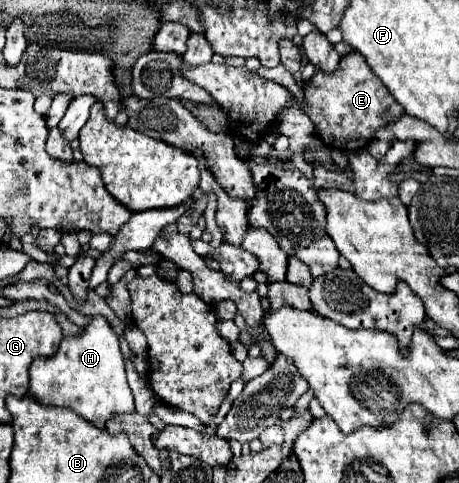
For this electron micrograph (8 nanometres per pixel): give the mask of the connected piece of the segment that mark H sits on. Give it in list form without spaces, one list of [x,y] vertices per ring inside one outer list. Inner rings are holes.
[[[96,314],[78,336],[62,338],[54,356],[38,356],[30,366],[30,396],[52,406],[72,408],[82,418],[104,428],[112,414],[134,410],[132,390],[126,380],[126,360],[110,322]]]

